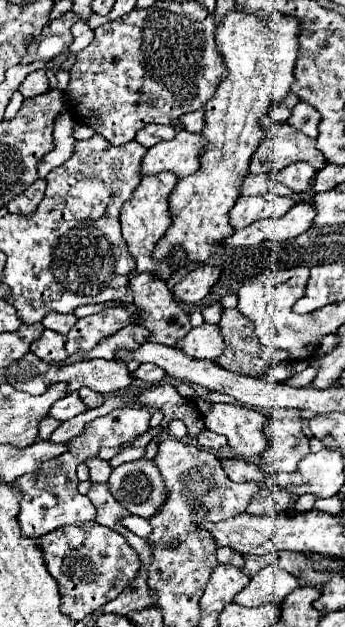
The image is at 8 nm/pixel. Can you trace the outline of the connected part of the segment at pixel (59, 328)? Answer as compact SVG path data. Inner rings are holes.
M49 313L45 319L43 319L43 325L45 329L51 329L55 333L61 333L61 335L67 335L69 329L77 323L77 317L73 313L69 315L61 315L61 313Z

